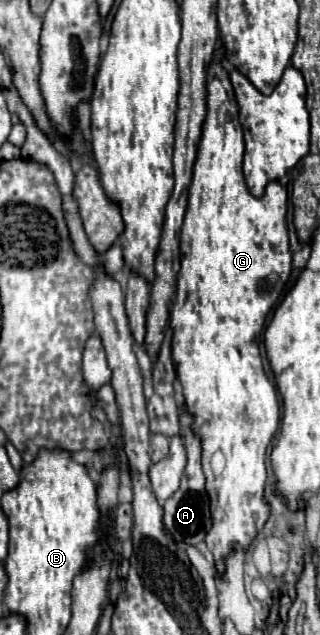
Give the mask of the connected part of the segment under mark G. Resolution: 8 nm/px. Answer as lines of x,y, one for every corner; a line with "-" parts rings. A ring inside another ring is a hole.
215,56
213,64
209,66
209,82
207,82
207,118
203,124
203,134
201,134
201,144
197,150
197,164
193,168
193,182
189,186
189,206
187,206
187,214
183,220
183,228
181,228
181,270
177,276
177,298
175,304
171,308
171,318
169,324
173,328
173,344
171,344
171,358
175,362
175,372
181,384
181,392
183,392
183,400
185,400
185,408
187,412
193,416
193,434
201,440
201,448
203,448
203,456
201,456
201,464
203,464
203,472
205,472
205,490
209,496
209,510
211,510
211,530
205,538
205,544
209,548
209,552
215,558
215,570
219,576
225,574
225,560
229,558
229,552
233,552
233,548
241,548
243,552
247,552
247,548
251,546
251,542
255,540
255,536
261,532
261,528
265,526
265,522
269,520
269,512
271,506
265,502
265,486
267,486
267,470
265,470
265,450
273,438
273,434
277,431
279,426
279,402
277,402
277,390
275,384
268,378
261,362
261,354
259,354
259,338
261,332
265,328
265,320
267,314
271,312
271,308
279,302
279,296
291,276
291,250
289,250
289,234
287,234
287,209
288,209
288,190
281,185
279,181
273,181
267,188
265,194
261,198
255,198
249,194
247,186
245,186
244,175
242,171
242,163
245,152
245,143
243,138
243,130
237,118
239,110
237,110
237,102
233,98
233,90
231,90
231,82
227,72
221,68
219,64
219,56
-
221,452
225,464
221,468
213,466
213,456

